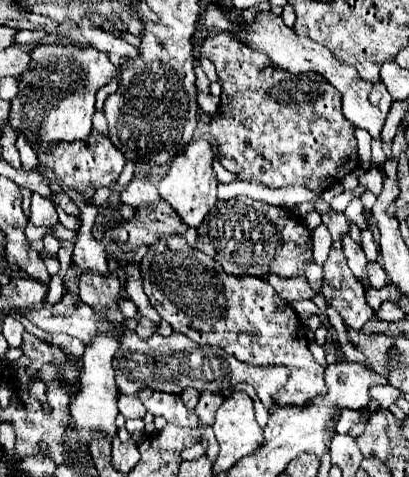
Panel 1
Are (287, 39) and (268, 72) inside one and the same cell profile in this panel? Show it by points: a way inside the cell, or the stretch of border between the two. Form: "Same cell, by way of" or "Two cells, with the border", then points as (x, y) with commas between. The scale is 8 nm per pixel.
Two cells, with the border (251, 47), (256, 51), (265, 53), (266, 57), (274, 65), (293, 73), (293, 75), (299, 74)

